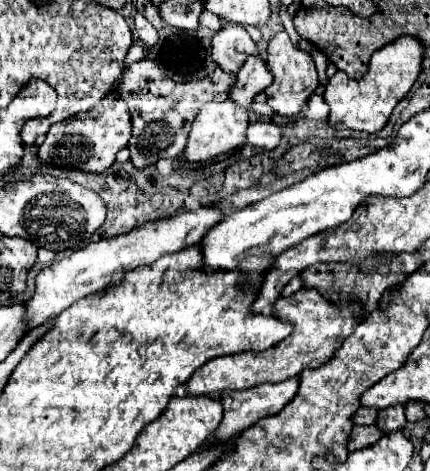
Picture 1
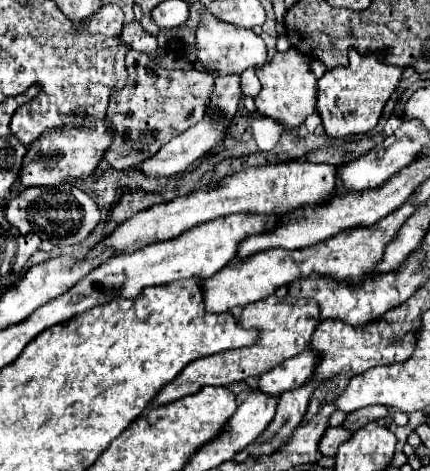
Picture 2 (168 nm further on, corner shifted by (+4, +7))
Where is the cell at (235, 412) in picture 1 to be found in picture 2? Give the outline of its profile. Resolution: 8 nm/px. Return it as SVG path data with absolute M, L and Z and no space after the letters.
M313 349L303 351L303 353L283 361L269 373L261 375L255 389L263 391L267 395L279 397L283 391L303 385L313 375L315 365L319 365L319 353L315 353Z

